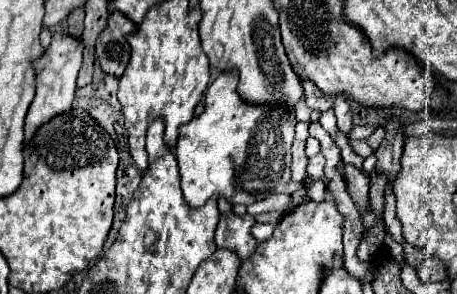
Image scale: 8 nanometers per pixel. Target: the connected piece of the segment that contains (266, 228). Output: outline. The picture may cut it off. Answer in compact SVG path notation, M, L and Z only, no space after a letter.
M254 224L252 226L252 236L258 240L258 242L264 242L272 236L272 232L276 230L276 224Z

